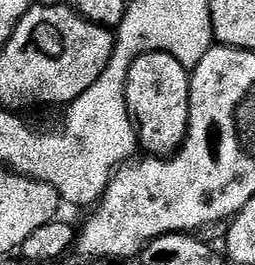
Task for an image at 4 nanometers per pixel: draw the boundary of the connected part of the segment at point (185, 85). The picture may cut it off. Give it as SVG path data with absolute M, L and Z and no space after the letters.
M147 50L135 56L127 74L127 112L139 137L140 144L151 153L178 150L187 135L191 78L188 68L181 65L178 54L170 51Z

